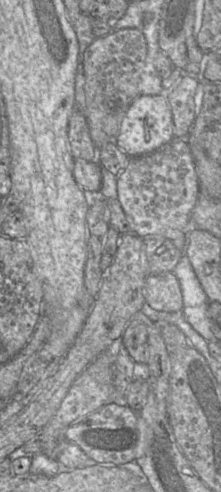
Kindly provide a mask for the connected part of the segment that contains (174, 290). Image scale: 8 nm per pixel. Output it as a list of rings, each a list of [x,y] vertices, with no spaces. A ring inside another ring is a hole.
[[[172,272],[148,275],[143,292],[145,302],[154,310],[177,312],[183,309],[180,284]]]

